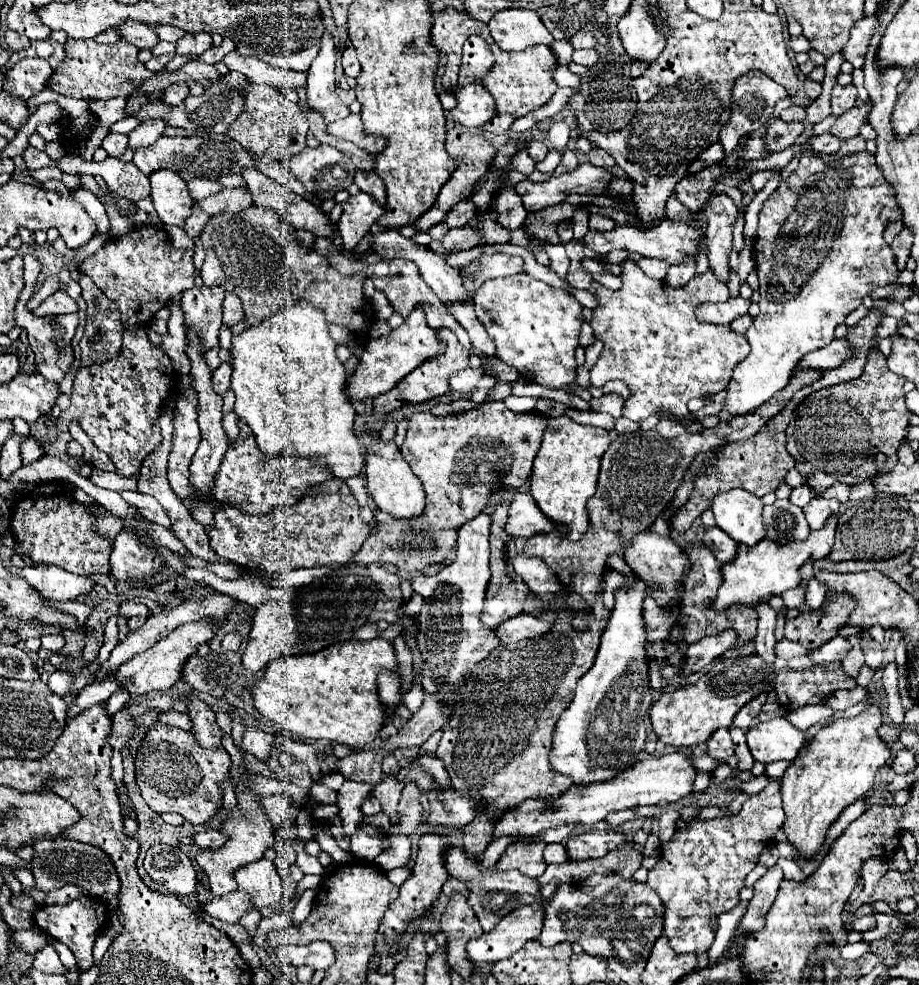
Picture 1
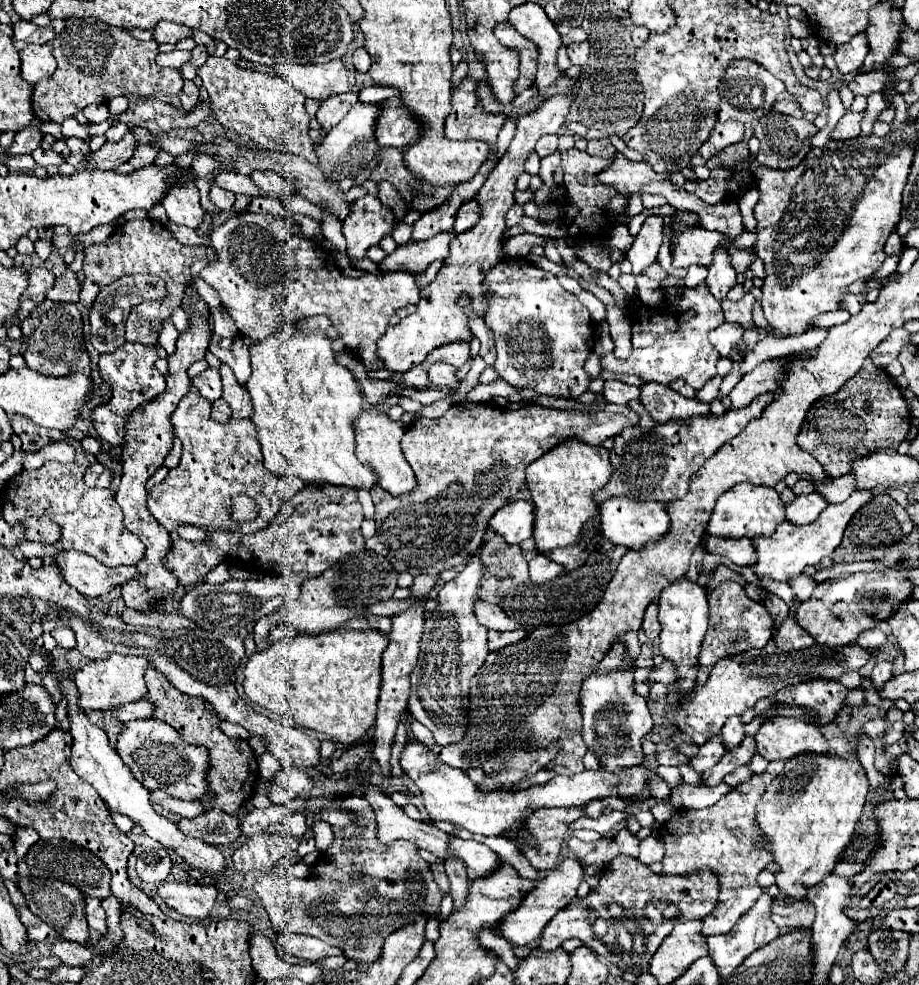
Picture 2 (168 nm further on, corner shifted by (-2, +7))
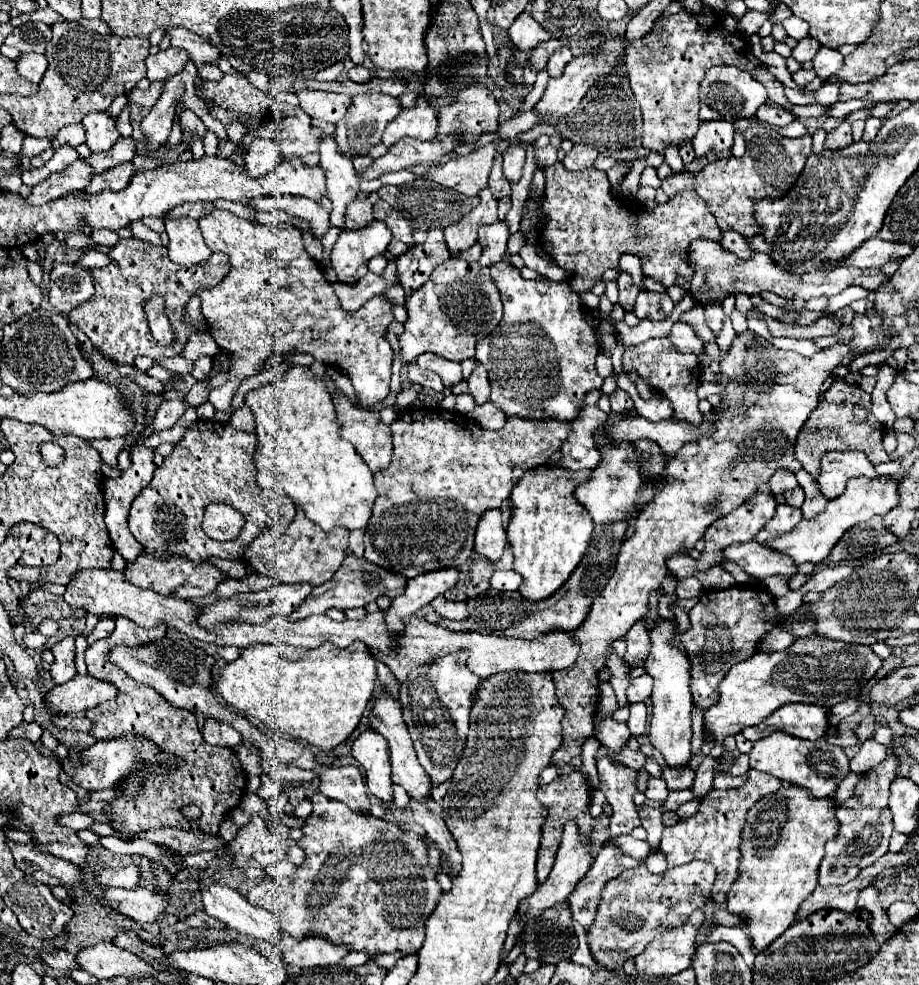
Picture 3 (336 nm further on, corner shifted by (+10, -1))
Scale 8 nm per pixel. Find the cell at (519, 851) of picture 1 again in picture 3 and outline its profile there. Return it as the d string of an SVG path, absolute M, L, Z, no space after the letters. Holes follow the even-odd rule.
M576 770L564 778L556 778L554 782L550 782L546 786L540 786L538 800L548 812L548 816L544 818L544 824L542 824L542 838L540 838L540 848L538 848L538 880L544 882L550 874L552 864L554 864L554 856L556 856L556 848L560 846L560 836L562 836L564 824L574 820L578 824L580 836L590 836L590 832L594 828L594 818L588 812L590 788L588 788L586 780L582 778L582 774Z

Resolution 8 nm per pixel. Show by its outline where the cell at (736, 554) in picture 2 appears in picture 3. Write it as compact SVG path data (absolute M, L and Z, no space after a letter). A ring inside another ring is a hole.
M758 542L728 546L722 552L722 560L736 562L748 576L758 580L764 580L766 576L774 576L774 574L792 576L796 572L792 560L784 560L784 556L776 556L768 552L768 548L764 548Z

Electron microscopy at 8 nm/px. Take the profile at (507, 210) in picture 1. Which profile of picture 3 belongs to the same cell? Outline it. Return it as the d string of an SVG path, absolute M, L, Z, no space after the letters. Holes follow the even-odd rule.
M494 222L490 226L480 226L478 242L482 244L482 258L480 264L496 264L506 252L506 240L510 232L506 222Z

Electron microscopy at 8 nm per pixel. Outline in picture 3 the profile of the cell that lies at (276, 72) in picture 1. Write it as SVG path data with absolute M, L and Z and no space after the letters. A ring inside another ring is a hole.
M310 88L296 92L296 98L300 100L300 108L308 116L324 120L324 122L332 122L332 124L336 124L340 120L340 116L344 116L344 112L352 100L346 94L334 94L334 92L310 90Z

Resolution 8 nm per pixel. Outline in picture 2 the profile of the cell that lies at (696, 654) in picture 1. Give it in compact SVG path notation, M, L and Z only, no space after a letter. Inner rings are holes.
M664 660L660 666L652 668L652 672L648 674L648 678L644 680L648 684L654 684L654 682L662 682L662 684L674 684L676 682L676 668L672 662Z

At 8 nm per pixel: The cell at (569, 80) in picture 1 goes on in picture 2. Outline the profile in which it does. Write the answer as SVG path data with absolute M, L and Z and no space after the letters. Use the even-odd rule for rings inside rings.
M526 2L526 4L512 8L508 22L524 38L528 38L530 42L536 44L536 48L540 52L538 68L542 70L542 72L536 72L536 86L538 86L538 90L550 88L554 84L554 80L558 76L562 76L562 72L556 68L556 52L562 46L558 30L550 22L550 18L542 10L542 6L534 4L534 2Z

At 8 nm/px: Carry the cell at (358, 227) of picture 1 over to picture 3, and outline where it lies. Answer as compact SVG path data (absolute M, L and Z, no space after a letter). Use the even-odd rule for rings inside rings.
M372 220L360 230L342 230L332 254L330 264L344 284L354 284L368 272L368 260L384 254L392 240L392 232L380 222Z

